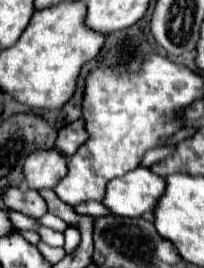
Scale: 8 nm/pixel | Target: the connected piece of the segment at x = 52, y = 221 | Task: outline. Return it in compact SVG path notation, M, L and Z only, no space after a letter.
M47 213L47 215L43 215L41 219L35 219L35 221L39 221L41 225L45 225L45 227L49 227L49 229L53 229L53 231L61 231L61 233L63 233L63 231L67 229L67 223L65 223L63 219L51 215L51 213Z

